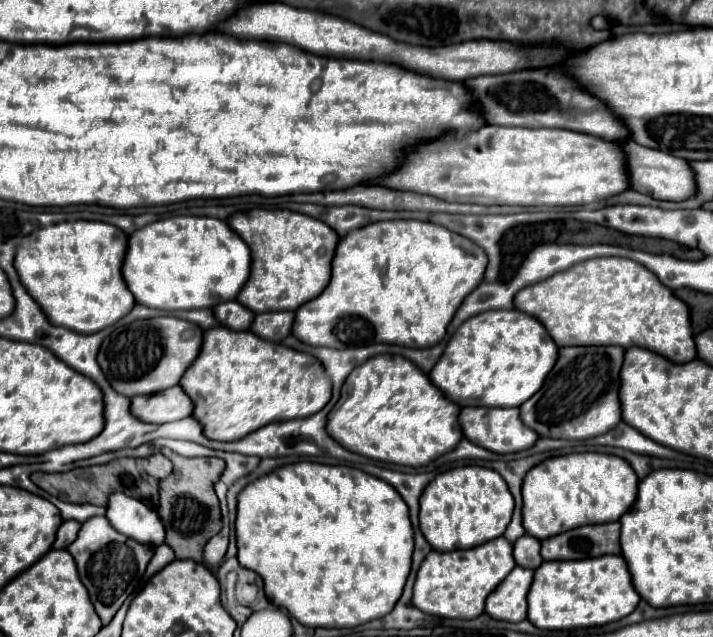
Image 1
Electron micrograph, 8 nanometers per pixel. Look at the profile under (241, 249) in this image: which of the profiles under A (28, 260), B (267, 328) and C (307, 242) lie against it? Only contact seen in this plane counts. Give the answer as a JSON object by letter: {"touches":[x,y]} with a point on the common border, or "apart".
{"A":{"touches":[122,273]},"B":"apart","C":{"touches":[249,253]}}

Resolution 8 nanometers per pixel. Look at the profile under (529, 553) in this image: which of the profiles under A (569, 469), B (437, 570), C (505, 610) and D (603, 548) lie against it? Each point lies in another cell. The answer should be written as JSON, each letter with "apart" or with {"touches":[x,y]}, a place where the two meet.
{"A":{"touches":[533,536]},"B":{"touches":[513,554]},"C":{"touches":[525,567]},"D":{"touches":[540,551]}}

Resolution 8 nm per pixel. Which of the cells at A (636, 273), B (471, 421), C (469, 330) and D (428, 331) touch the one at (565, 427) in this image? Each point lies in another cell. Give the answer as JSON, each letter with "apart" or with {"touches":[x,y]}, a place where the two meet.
{"A":{"touches":[593,345]},"B":{"touches":[527,425]},"C":{"touches":[544,379]},"D":"apart"}

